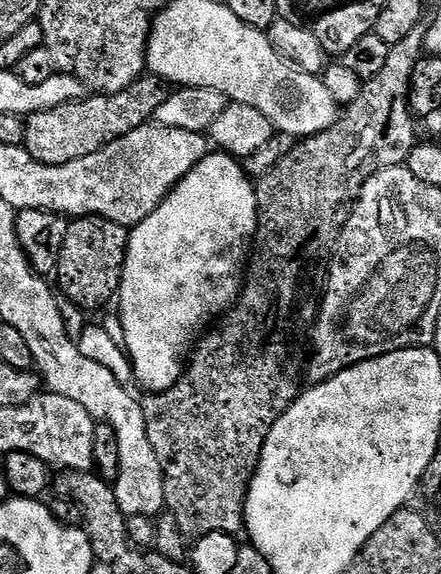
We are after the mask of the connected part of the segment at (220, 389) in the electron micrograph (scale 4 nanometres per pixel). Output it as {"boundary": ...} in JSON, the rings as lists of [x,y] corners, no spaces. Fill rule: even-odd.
{"boundary":[[[410,31],[410,35],[406,35],[406,39],[402,39],[402,43],[391,46],[385,67],[382,68],[382,71],[379,71],[378,75],[374,75],[373,78],[363,82],[358,99],[354,99],[354,103],[343,110],[342,115],[337,117],[336,122],[329,129],[315,133],[312,137],[297,140],[293,144],[290,155],[286,155],[286,159],[282,159],[266,176],[255,182],[256,236],[250,250],[250,260],[246,266],[246,276],[240,290],[240,297],[237,299],[235,306],[219,318],[215,328],[205,332],[199,338],[184,373],[176,380],[174,387],[170,387],[161,393],[145,396],[146,399],[143,398],[146,435],[149,436],[150,446],[153,447],[154,454],[160,460],[161,471],[164,476],[164,503],[167,512],[172,512],[172,517],[176,520],[181,535],[189,537],[189,542],[194,543],[206,535],[214,535],[215,533],[236,535],[244,529],[244,504],[248,498],[248,484],[251,483],[252,477],[256,473],[256,468],[260,462],[260,453],[264,450],[264,444],[274,427],[274,423],[278,423],[278,419],[295,403],[296,398],[302,392],[302,384],[300,385],[300,377],[302,381],[302,361],[300,365],[295,351],[292,350],[292,340],[300,333],[300,325],[296,322],[296,316],[300,313],[300,289],[317,289],[317,291],[320,291],[325,288],[330,268],[329,262],[331,262],[332,255],[336,251],[336,244],[340,241],[342,231],[350,219],[352,206],[360,198],[362,187],[381,169],[401,168],[407,162],[410,151],[417,145],[416,124],[418,124],[418,121],[411,106],[408,105],[408,96],[410,95],[410,77],[414,75],[414,67],[419,63],[421,57],[425,56],[425,53],[424,42],[420,40],[420,33]]]}

